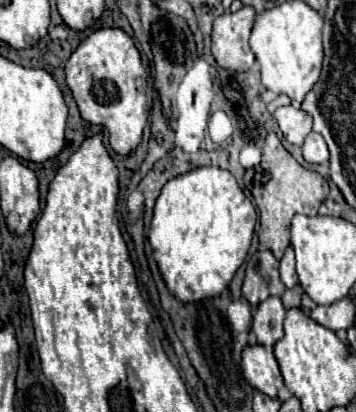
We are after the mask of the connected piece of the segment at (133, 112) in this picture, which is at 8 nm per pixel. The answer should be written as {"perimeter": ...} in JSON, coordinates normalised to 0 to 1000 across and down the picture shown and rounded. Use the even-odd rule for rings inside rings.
{"perimeter":[[[331,66],[275,70],[258,85],[247,85],[236,100],[225,100],[213,124],[185,148],[180,172],[185,172],[185,201],[208,231],[208,245],[225,265],[230,289],[303,313],[309,352],[326,371],[360,376],[365,367],[376,367],[399,342],[399,318],[404,318],[404,303],[416,299],[416,265],[410,265],[410,167],[393,148],[393,129],[371,90]]]}

